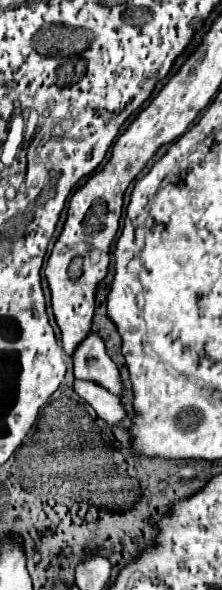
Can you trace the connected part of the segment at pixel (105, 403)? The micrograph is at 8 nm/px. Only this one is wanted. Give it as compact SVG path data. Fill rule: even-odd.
M74 379L72 389L86 401L92 405L92 409L100 415L100 419L104 419L110 425L116 425L118 421L122 421L126 417L126 411L120 405L120 399L116 399L114 393L110 393L108 389L104 389L100 383L94 381L82 381L82 379Z

